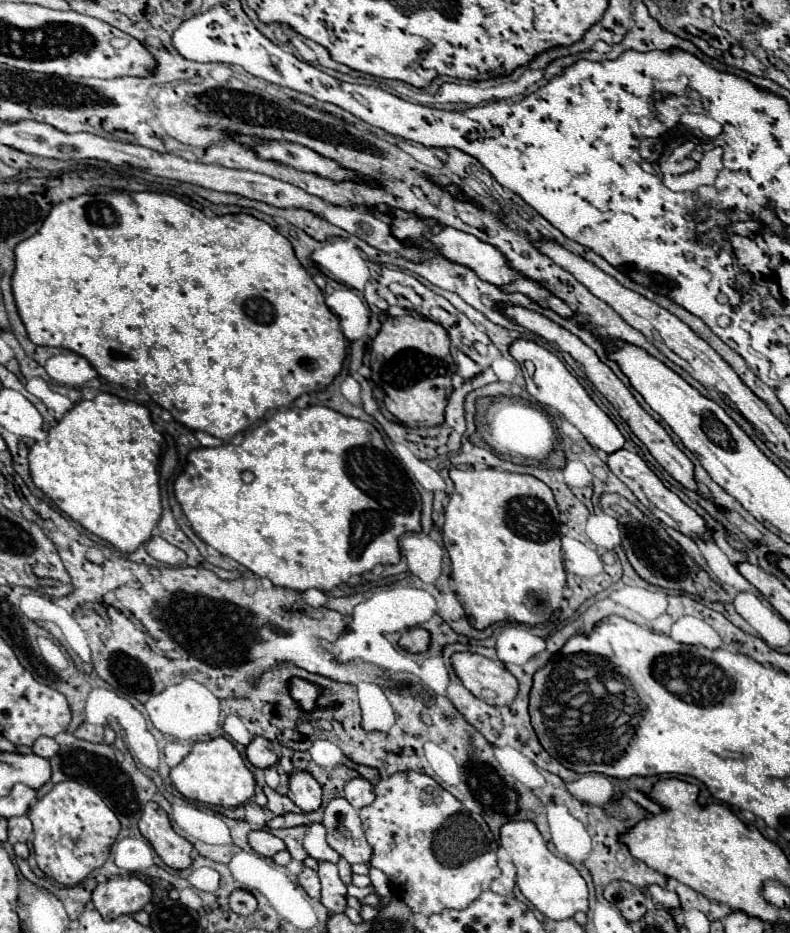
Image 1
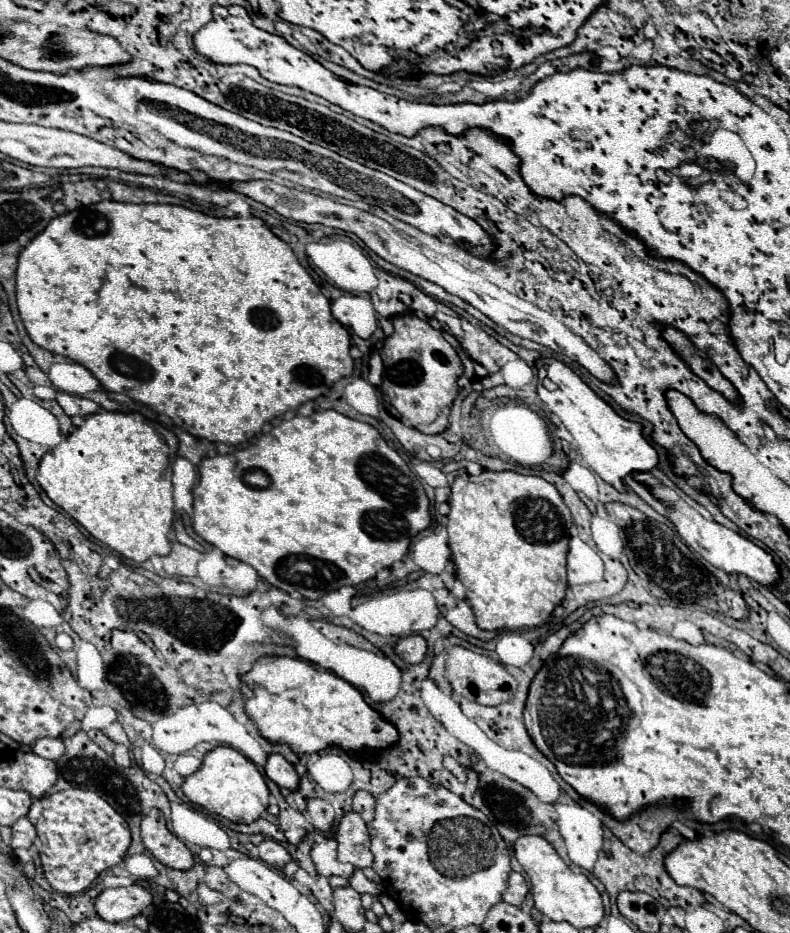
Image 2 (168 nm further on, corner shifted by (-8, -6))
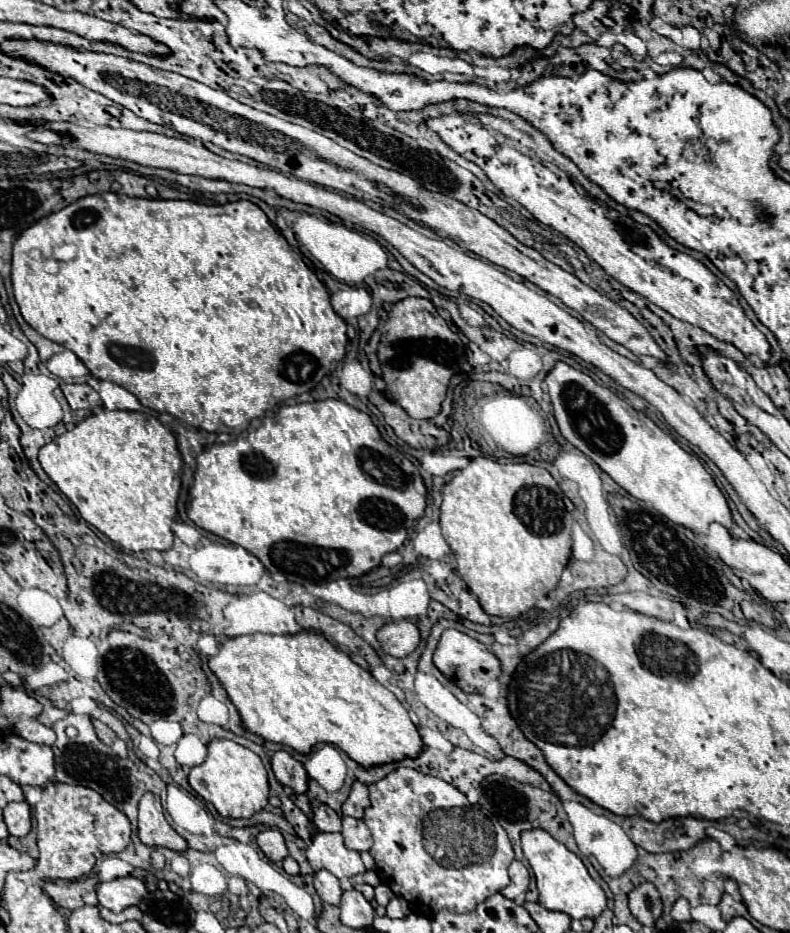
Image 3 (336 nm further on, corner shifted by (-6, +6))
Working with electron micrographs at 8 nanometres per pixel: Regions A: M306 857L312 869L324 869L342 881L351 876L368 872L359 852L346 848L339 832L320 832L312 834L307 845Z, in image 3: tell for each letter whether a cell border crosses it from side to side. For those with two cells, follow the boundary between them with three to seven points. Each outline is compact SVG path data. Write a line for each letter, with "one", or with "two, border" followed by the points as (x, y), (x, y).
A: one

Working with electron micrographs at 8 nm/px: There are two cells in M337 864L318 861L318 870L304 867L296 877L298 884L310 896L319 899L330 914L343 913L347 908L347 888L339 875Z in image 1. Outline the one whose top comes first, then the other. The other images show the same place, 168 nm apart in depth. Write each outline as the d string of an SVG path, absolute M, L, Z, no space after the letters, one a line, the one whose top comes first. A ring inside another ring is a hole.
M318 861L317 874L321 882L321 898L319 901L330 914L343 913L347 908L347 888L339 875L337 864Z
M304 867L301 874L296 877L298 884L310 896L310 898L321 898L321 882L317 874L317 870Z

